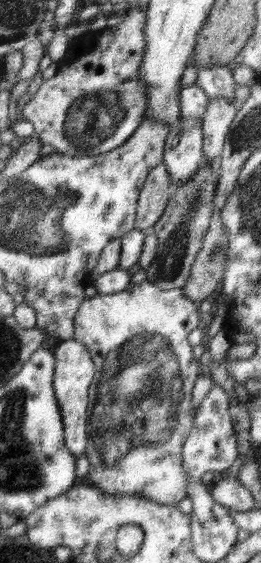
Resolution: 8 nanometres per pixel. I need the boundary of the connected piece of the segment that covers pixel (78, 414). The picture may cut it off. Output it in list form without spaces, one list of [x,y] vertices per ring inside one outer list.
[[[78,340],[59,341],[53,346],[55,361],[53,388],[59,403],[60,413],[64,424],[65,446],[75,456],[84,455],[88,436],[86,435],[86,419],[88,415],[88,393],[96,374],[94,362],[87,347]]]

